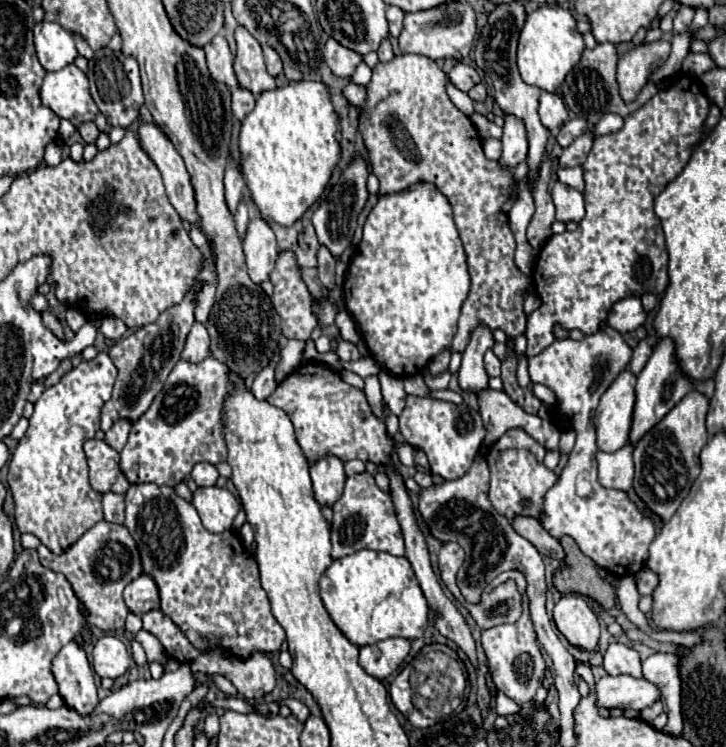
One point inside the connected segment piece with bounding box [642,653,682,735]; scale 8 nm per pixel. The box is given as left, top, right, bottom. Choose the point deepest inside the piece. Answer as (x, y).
(661, 669)

